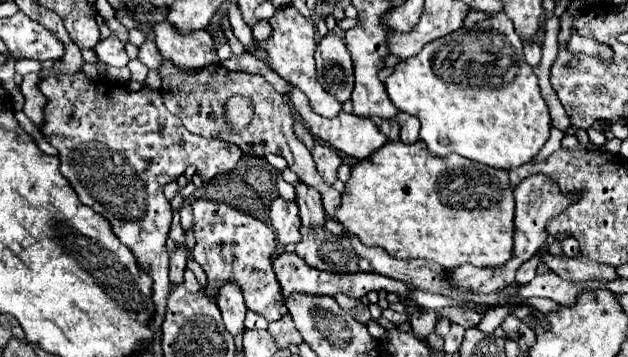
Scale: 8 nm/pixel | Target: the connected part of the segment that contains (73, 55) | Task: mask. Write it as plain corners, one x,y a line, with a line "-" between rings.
61,30
61,32
57,32
55,36
59,36
61,40
63,40
63,44
65,44
65,56
63,56
63,62
65,62
65,66
67,66
67,74
73,74
73,72
81,72
81,68
83,68
83,58
81,58
81,50
69,40
69,34
67,34
67,30

